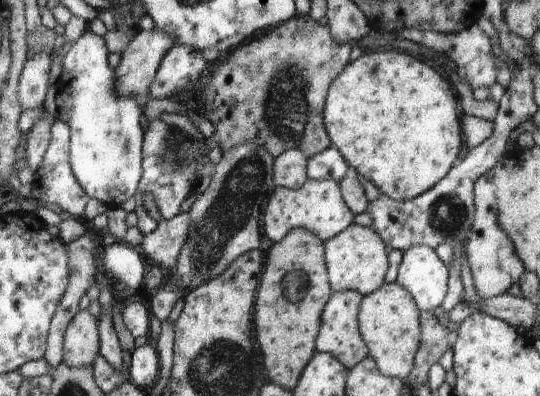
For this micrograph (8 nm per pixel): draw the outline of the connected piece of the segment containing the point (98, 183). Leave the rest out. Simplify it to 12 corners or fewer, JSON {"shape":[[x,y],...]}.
{"shape":[[104,36],[64,62],[74,174],[121,207],[144,174],[143,108]]}

